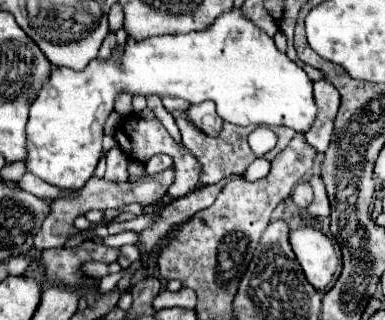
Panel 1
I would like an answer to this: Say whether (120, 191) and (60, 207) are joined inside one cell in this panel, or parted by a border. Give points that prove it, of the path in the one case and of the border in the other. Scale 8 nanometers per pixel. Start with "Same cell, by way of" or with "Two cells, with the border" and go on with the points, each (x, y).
Same cell, by way of (90, 201)

